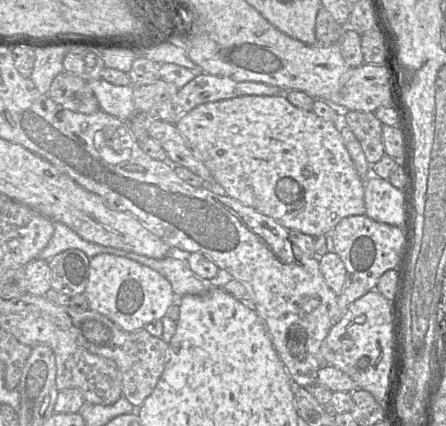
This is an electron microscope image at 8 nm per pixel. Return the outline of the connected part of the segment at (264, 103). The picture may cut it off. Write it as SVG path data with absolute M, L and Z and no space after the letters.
M284 93L272 96L243 95L201 104L180 118L175 124L178 131L184 136L189 146L202 160L214 177L215 184L220 185L225 194L245 205L251 206L259 212L272 217L286 229L296 229L313 237L326 234L344 217L365 214L364 181L359 177L349 152L344 144L339 124L325 121L313 111L306 111L292 105Z

